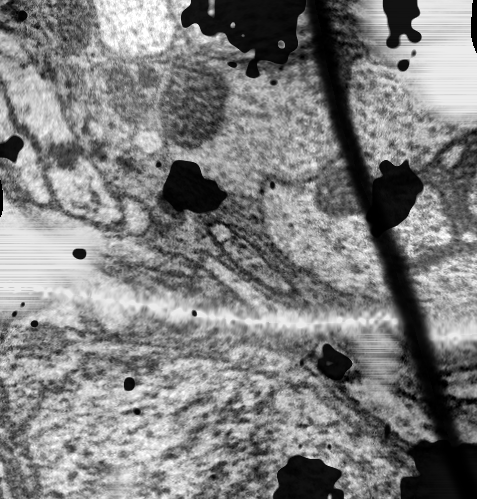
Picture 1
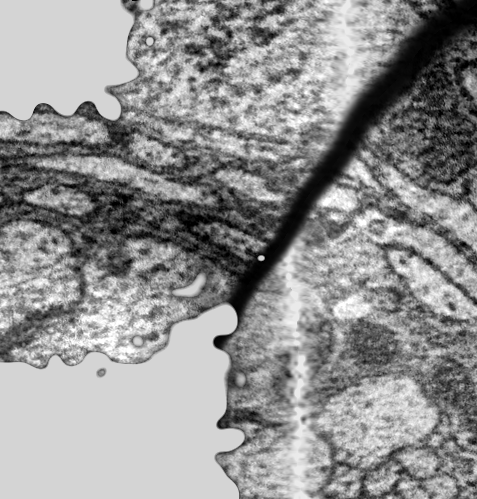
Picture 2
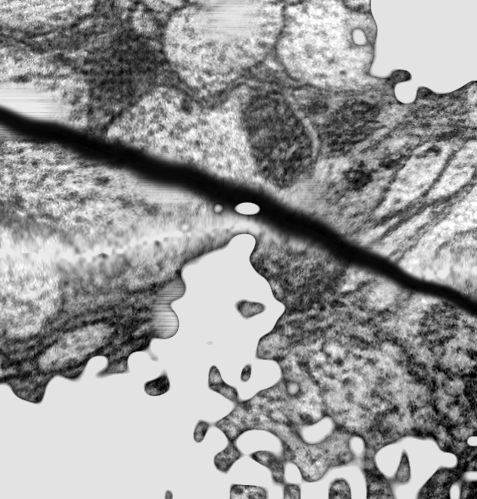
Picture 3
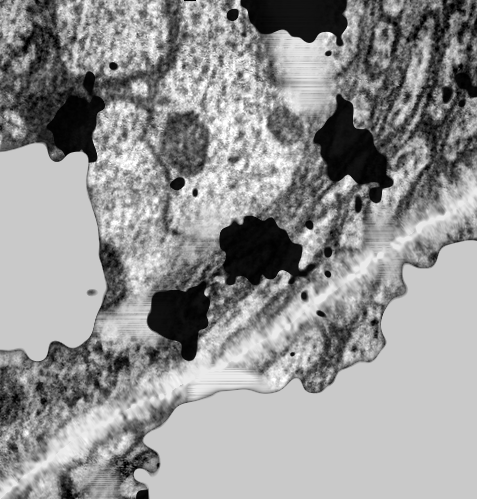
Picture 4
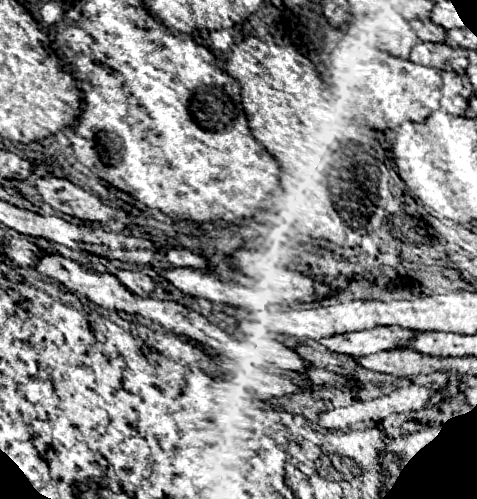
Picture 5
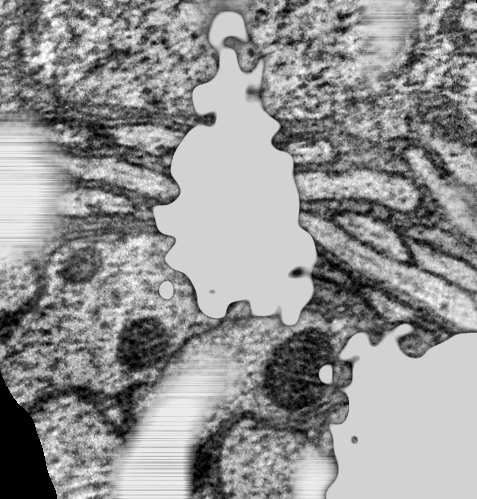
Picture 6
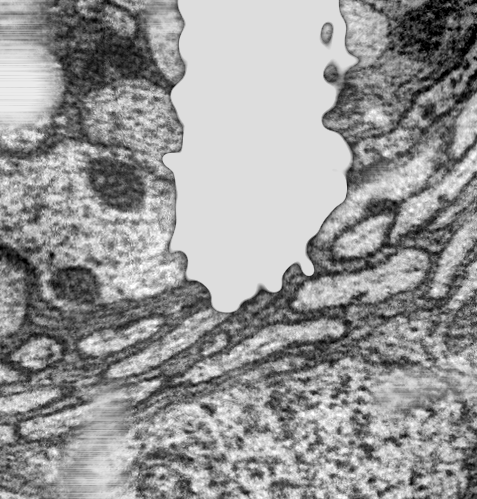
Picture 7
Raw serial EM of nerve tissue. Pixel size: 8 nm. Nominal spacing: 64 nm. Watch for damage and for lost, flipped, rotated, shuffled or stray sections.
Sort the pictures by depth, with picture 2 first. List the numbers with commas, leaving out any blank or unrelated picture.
2, 3, 1, 4, 5, 6, 7

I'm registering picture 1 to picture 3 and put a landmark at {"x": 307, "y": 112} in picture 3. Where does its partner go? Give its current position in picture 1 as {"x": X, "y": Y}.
{"x": 154, "y": 83}

